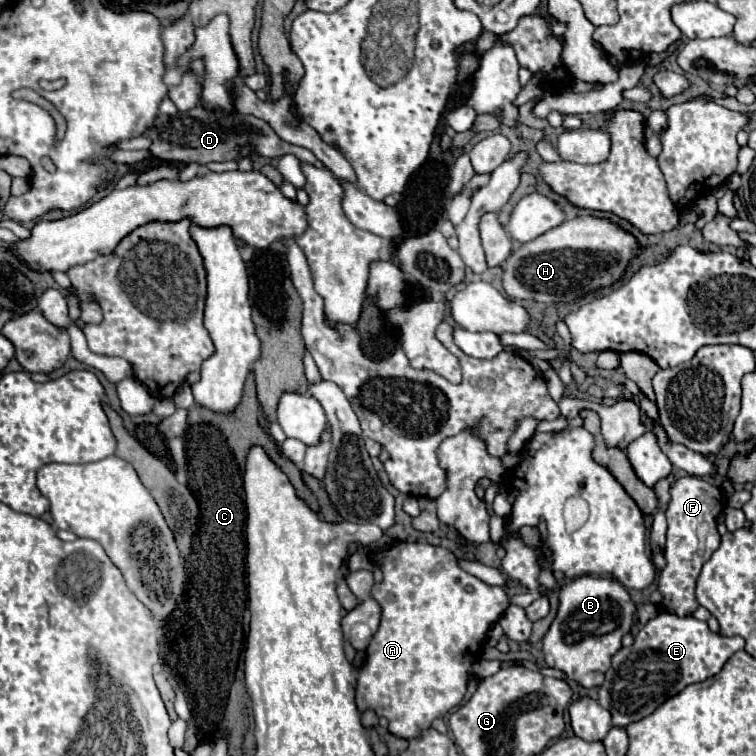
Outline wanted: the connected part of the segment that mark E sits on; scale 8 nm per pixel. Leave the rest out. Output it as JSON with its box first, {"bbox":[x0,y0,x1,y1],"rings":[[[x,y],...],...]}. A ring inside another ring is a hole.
{"bbox":[597,612,745,728],"rings":[[[661,612],[639,630],[633,646],[621,648],[613,656],[605,682],[599,688],[597,702],[609,710],[613,726],[625,728],[627,724],[649,716],[659,704],[679,694],[685,686],[715,676],[743,646],[745,640],[741,636],[719,636],[709,630],[707,622],[693,616],[681,618],[671,612]]]}

